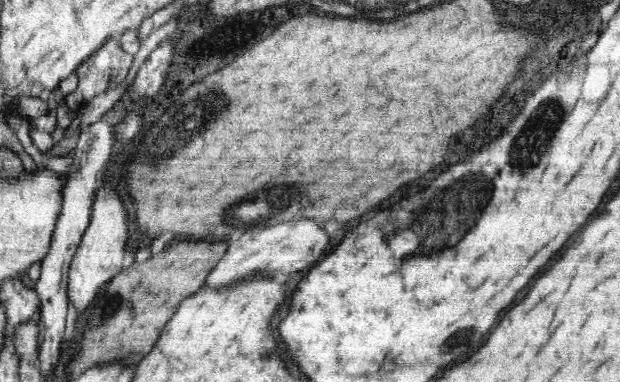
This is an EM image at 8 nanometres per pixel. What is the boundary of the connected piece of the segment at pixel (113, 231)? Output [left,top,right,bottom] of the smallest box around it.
[68,187,127,320]

